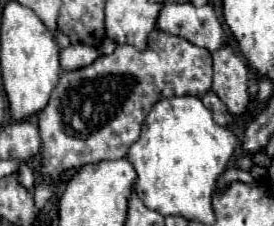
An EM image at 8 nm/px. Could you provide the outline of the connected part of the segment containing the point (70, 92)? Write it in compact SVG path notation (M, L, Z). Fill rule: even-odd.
M153 29L148 36L145 51L137 51L133 45L117 45L111 55L101 55L89 67L63 73L63 77L59 79L57 87L51 93L47 107L39 113L39 133L43 141L41 173L45 177L55 179L65 169L125 157L129 147L139 139L145 115L159 99L173 95L193 95L201 99L211 89L211 77L213 67L209 51L189 43L187 39L157 29Z

